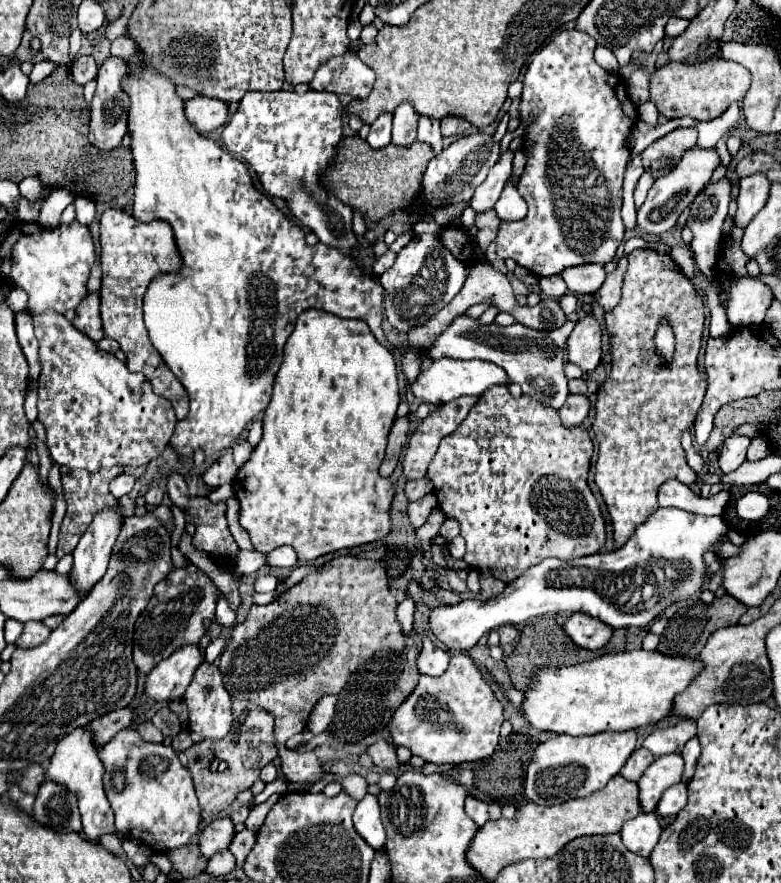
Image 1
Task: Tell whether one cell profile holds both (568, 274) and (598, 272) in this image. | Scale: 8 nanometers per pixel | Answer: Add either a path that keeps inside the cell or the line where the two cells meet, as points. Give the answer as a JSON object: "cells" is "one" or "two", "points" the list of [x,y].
{"cells":"one","points":[[583,271]]}

